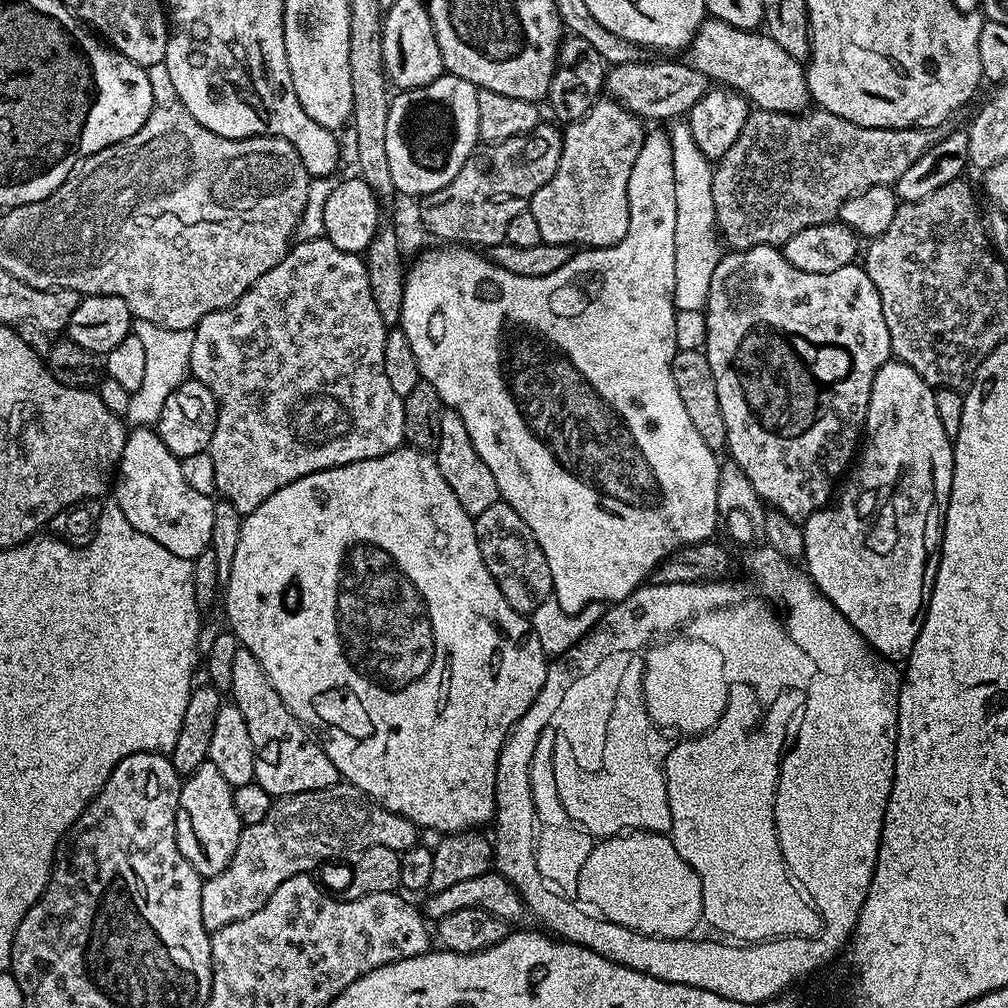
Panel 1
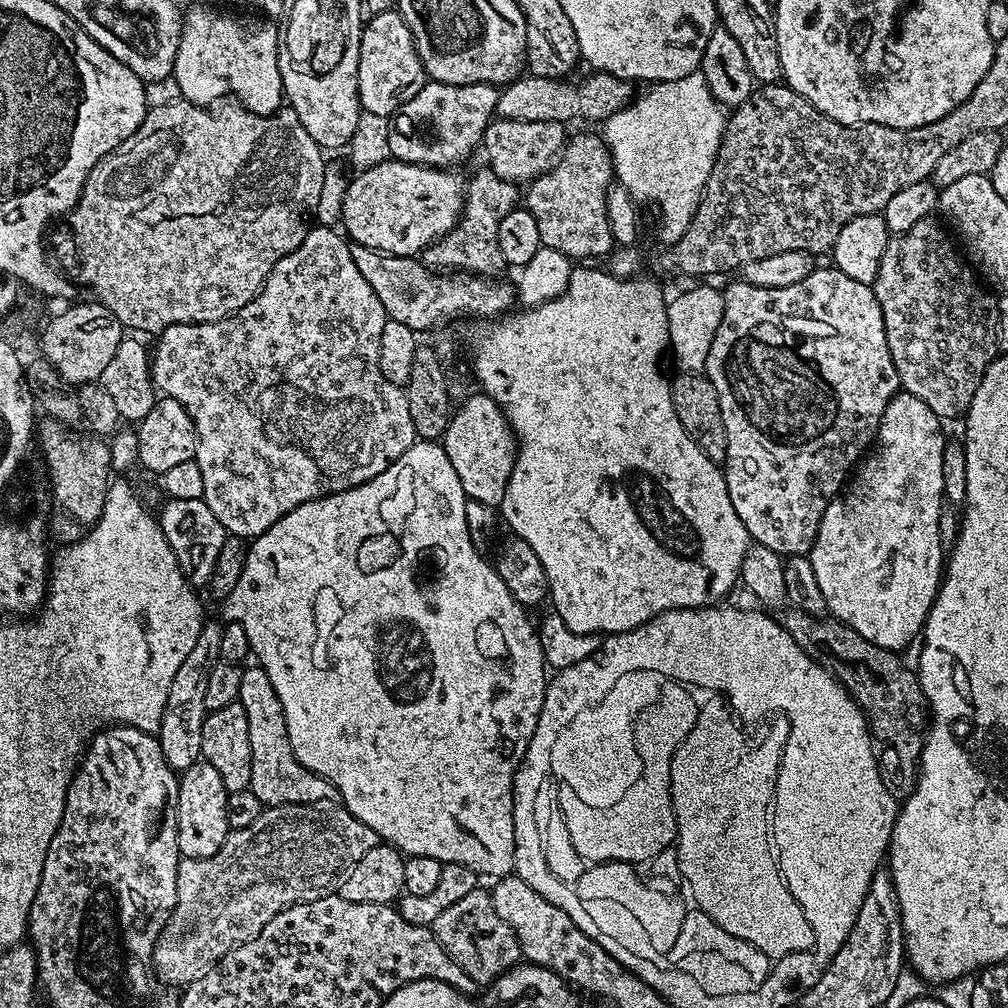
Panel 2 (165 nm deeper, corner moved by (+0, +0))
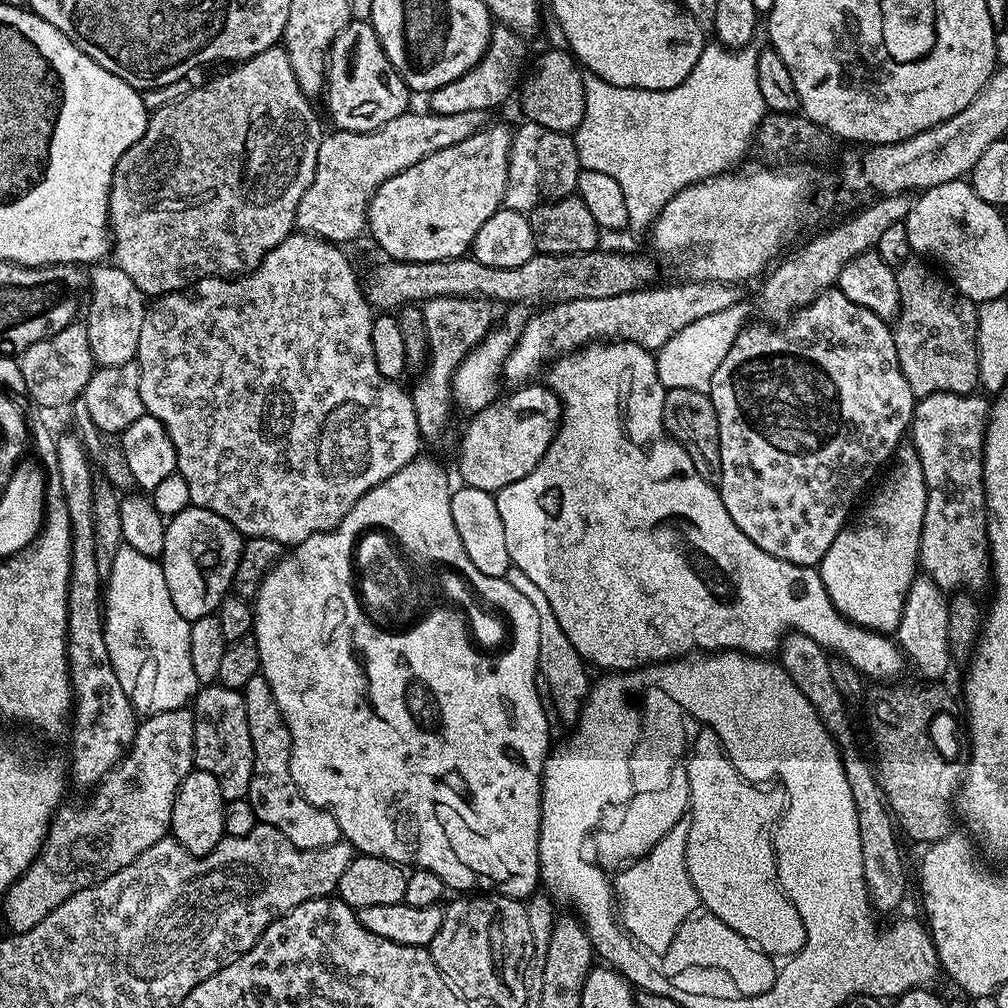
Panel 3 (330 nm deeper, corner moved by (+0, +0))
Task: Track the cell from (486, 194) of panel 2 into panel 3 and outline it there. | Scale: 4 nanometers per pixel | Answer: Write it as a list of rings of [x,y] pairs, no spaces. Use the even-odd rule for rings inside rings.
[[[439,296],[433,300],[423,301],[424,317],[426,318],[426,334],[428,335],[428,359],[422,369],[422,374],[416,380],[416,385],[410,388],[410,395],[414,402],[414,414],[418,418],[418,430],[425,441],[440,436],[448,428],[452,420],[454,405],[452,403],[452,379],[458,366],[486,338],[486,334],[494,327],[492,320],[493,305],[479,296]]]

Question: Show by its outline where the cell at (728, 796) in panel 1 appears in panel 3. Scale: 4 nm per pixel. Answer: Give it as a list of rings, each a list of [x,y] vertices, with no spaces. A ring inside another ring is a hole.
[[[707,726],[697,731],[686,757],[686,767],[686,818],[690,822],[690,834],[686,838],[686,870],[690,874],[690,882],[694,882],[694,890],[698,890],[701,905],[711,915],[726,922],[730,930],[738,930],[742,938],[749,940],[755,948],[760,948],[768,956],[795,956],[806,942],[806,926],[802,926],[798,910],[780,888],[776,864],[772,861],[772,848],[768,848],[768,828],[772,828],[772,816],[776,816],[776,808],[780,808],[779,792],[773,791],[771,795],[767,795],[756,792],[756,788],[748,788],[748,784],[740,784],[740,780],[736,780],[736,772],[728,768],[728,759],[720,756],[720,748],[716,748],[714,730]]]

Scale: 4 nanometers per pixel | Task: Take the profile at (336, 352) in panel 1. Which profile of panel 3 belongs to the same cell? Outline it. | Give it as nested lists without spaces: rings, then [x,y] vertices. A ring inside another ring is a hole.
[[[296,230],[293,231],[291,236],[287,236],[281,244],[274,246],[274,250],[267,252],[262,258],[262,262],[253,272],[240,274],[235,278],[225,278],[220,274],[207,276],[205,280],[196,281],[191,290],[170,292],[167,296],[153,299],[145,314],[145,322],[142,324],[142,332],[139,335],[135,357],[135,362],[140,368],[140,389],[142,390],[145,413],[158,418],[158,422],[162,422],[162,426],[166,426],[166,430],[170,434],[170,442],[174,442],[176,471],[180,473],[182,478],[186,478],[186,482],[190,486],[192,504],[197,508],[205,508],[222,518],[226,518],[226,522],[233,524],[240,531],[240,535],[245,538],[249,536],[274,538],[279,544],[295,546],[314,534],[329,532],[331,528],[338,526],[338,522],[342,522],[342,518],[346,518],[346,514],[354,506],[354,502],[358,502],[358,498],[362,498],[362,494],[366,494],[386,478],[398,474],[398,470],[402,470],[402,466],[406,466],[411,460],[415,460],[417,456],[421,455],[422,448],[420,448],[420,444],[422,445],[422,437],[418,430],[418,418],[414,414],[414,402],[405,389],[403,392],[399,388],[401,385],[397,381],[387,380],[374,362],[374,346],[370,346],[370,330],[374,319],[374,309],[364,297],[361,281],[359,279],[356,281],[356,272],[352,269],[352,264],[348,261],[348,256],[344,251],[345,249],[341,245],[333,244],[331,240],[323,240],[320,236],[309,236],[306,232]]]

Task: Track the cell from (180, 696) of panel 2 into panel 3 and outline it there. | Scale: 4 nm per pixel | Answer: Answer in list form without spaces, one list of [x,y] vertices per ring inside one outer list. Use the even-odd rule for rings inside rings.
[[[188,706],[141,719],[136,725],[136,737],[132,739],[132,745],[126,749],[122,759],[105,774],[103,780],[95,785],[96,793],[85,804],[65,803],[56,809],[56,815],[48,826],[40,853],[2,897],[4,924],[8,927],[9,933],[30,930],[35,924],[42,922],[46,914],[58,910],[58,906],[62,906],[66,898],[78,894],[78,890],[86,890],[90,886],[100,884],[118,870],[130,866],[130,862],[134,862],[134,858],[150,850],[154,842],[169,835],[174,798],[184,779],[194,770],[194,728],[193,709]]]

